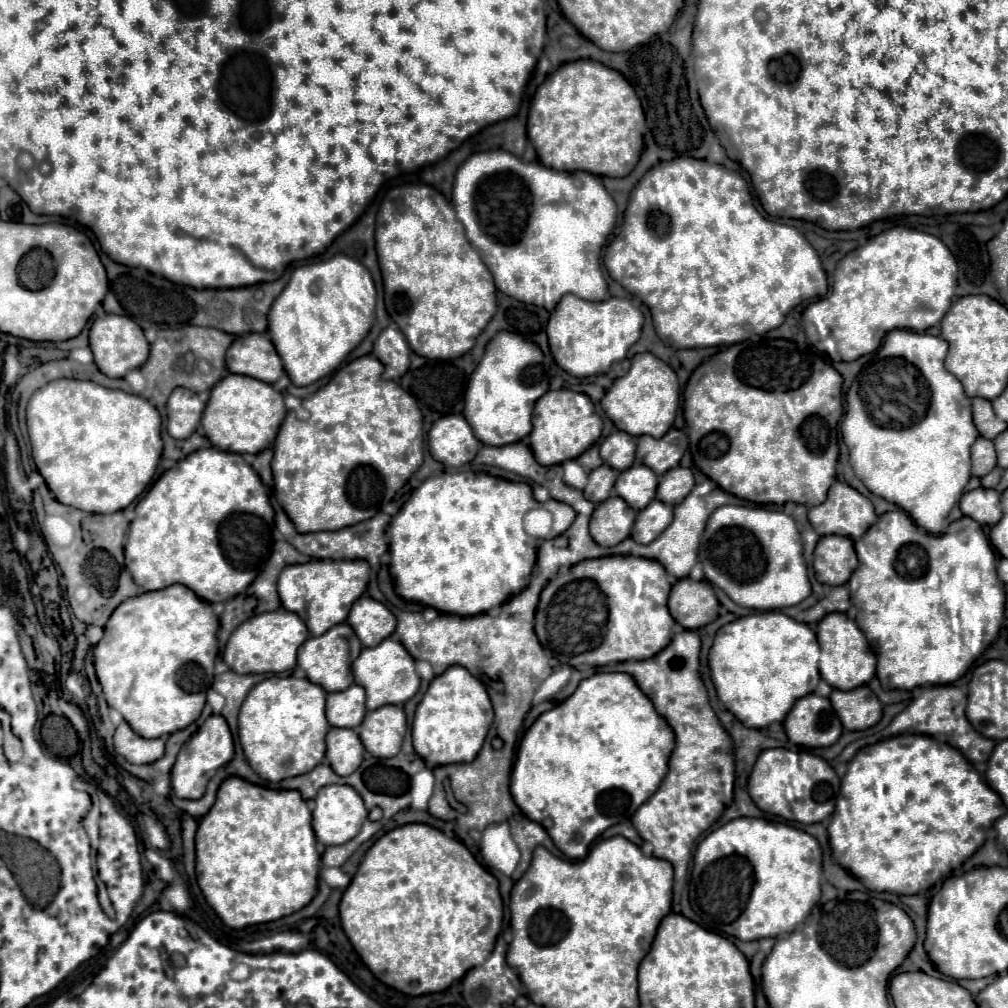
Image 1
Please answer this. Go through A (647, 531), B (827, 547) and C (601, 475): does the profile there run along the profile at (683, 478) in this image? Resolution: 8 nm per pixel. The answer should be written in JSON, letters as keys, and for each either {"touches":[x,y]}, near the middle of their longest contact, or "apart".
{"A":{"touches":[664,502]},"B":"apart","C":"apart"}

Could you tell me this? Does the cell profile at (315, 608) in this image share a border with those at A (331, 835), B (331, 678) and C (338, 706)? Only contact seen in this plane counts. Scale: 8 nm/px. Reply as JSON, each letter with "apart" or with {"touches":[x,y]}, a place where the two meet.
{"A":"apart","B":{"touches":[328,630]},"C":"apart"}

